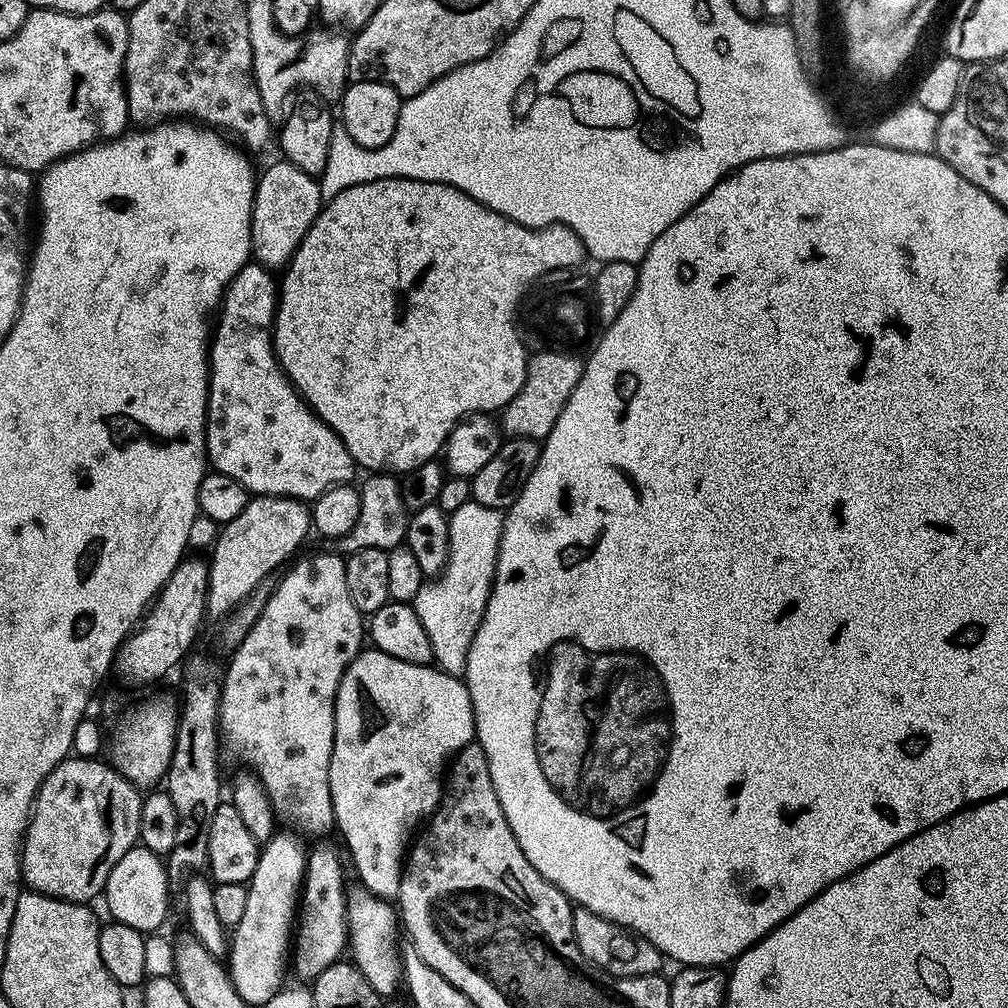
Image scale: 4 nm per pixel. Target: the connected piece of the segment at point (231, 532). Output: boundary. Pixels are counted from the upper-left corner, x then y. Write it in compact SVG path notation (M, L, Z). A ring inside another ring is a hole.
M252 496L242 514L219 529L216 543L210 549L207 615L224 618L231 614L252 593L254 586L262 582L262 578L271 575L276 570L274 568L303 546L308 532L312 531L312 514L305 501L295 500L293 496Z

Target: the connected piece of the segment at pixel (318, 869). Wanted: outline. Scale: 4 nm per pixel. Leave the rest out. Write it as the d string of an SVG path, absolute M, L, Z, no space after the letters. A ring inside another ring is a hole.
M324 844L307 853L307 867L304 870L302 887L298 895L298 915L295 917L294 943L290 948L290 964L296 967L304 982L316 979L326 966L337 963L345 955L349 943L348 899L344 868L340 856L332 844Z

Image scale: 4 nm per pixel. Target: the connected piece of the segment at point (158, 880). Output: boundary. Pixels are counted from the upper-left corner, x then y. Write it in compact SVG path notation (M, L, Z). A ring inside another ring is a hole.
M137 846L122 854L122 858L118 858L114 870L110 870L110 878L106 882L102 896L103 899L108 899L108 912L112 915L109 917L115 923L134 926L134 930L152 934L162 929L160 927L168 916L168 888L170 889L170 881L165 861L149 848Z

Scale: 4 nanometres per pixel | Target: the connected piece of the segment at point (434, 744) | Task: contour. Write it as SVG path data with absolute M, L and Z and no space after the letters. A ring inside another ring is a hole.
M374 647L360 651L342 674L336 695L336 733L334 734L334 750L330 758L332 814L335 827L338 832L340 828L340 836L344 839L349 854L352 855L352 864L356 867L357 874L360 875L359 883L373 896L399 897L400 876L404 872L406 859L406 842L413 839L418 826L423 825L428 817L435 812L436 807L440 805L442 777L445 775L452 757L462 750L462 746L473 743L475 734L476 719L470 702L468 686L459 676L451 676L449 672L442 672L435 666L411 664L410 662L402 662L398 658L390 658L390 654L382 654Z

